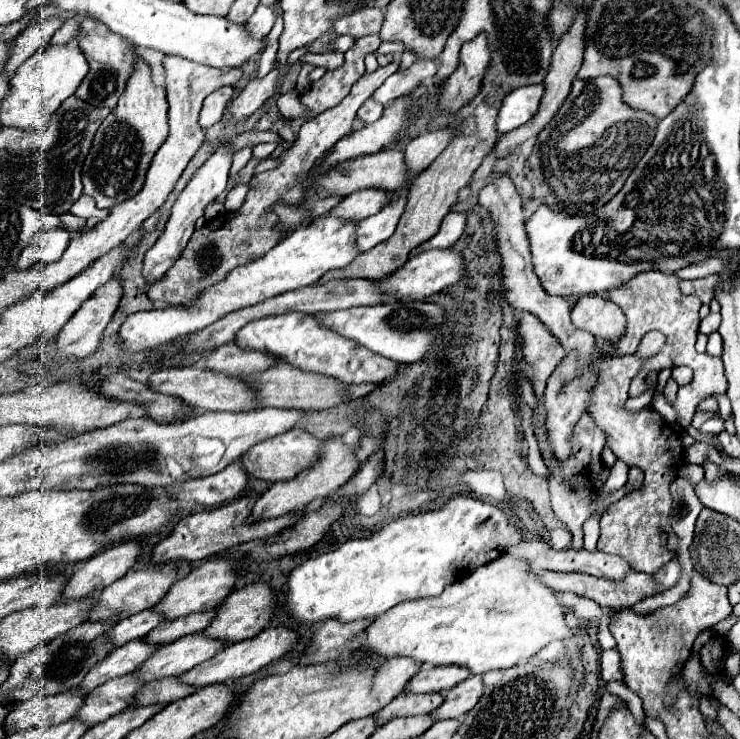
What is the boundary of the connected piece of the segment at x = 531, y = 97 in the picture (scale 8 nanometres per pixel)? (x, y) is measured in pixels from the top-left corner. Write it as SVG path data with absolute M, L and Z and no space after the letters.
M531 84L531 86L523 86L523 88L517 88L511 94L507 94L503 100L503 106L499 110L497 134L499 136L507 134L507 132L523 126L525 122L529 122L533 118L535 110L539 108L543 90L545 90L545 84Z

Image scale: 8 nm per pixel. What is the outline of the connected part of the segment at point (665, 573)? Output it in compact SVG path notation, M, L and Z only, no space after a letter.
M673 558L671 562L667 562L657 574L653 574L653 578L663 586L663 588L671 588L671 586L675 586L677 582L679 582L679 578L681 578L681 564L679 564L679 560L677 558Z

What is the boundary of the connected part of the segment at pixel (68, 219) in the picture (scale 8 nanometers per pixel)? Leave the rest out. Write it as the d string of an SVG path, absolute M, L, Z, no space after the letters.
M69 212L67 214L63 214L63 216L59 216L61 218L61 226L65 228L65 230L69 230L69 232L81 232L83 228L85 228L85 220L83 218L77 218L77 216L71 216Z

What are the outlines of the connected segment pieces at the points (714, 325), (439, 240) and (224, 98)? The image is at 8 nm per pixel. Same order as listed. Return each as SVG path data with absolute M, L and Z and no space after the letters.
M710 313L705 318L701 319L701 332L703 334L711 334L711 332L717 332L719 325L721 323L720 313Z
M449 212L441 222L439 232L433 238L429 238L427 242L423 242L421 246L413 248L411 256L417 254L417 252L423 252L423 250L429 250L429 248L453 246L461 238L461 234L465 232L465 224L467 224L467 214L465 212Z
M225 86L219 88L215 92L211 92L205 100L203 100L203 108L201 108L201 116L199 116L199 126L203 130L211 128L213 124L217 124L227 108L227 102L231 102L231 98L235 96L235 88Z

